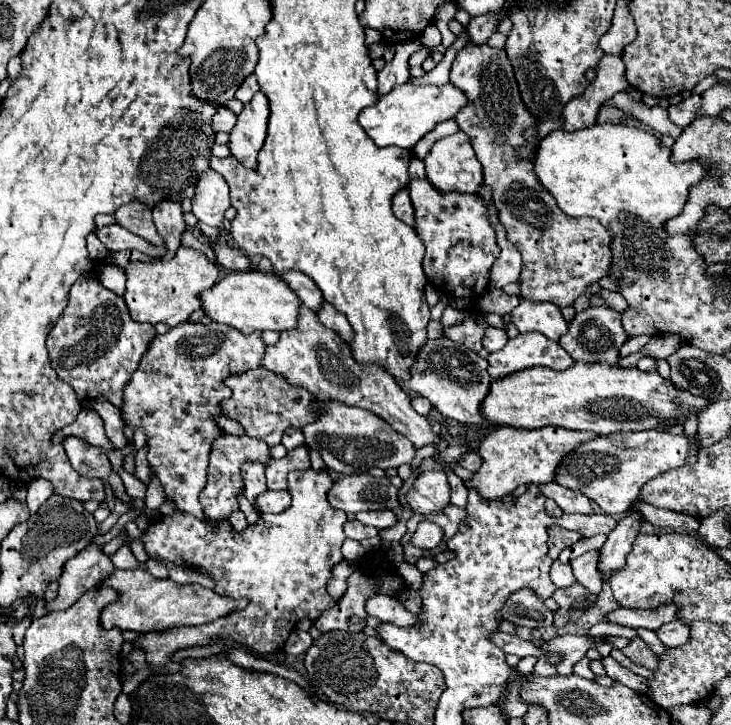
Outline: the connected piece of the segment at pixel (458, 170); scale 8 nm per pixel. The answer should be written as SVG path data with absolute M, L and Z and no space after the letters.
M457 131L453 135L447 135L439 139L429 155L425 157L425 169L429 181L441 189L441 191L461 191L461 193L477 193L477 189L483 185L483 169L473 153L473 145L469 137L465 137L463 131Z

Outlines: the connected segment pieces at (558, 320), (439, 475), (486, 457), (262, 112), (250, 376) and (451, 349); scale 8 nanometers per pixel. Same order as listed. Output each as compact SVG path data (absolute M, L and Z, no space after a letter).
M519 301L511 317L521 333L541 331L549 339L559 339L567 331L567 321L563 319L561 309L549 301Z
M425 471L421 473L413 489L407 493L407 503L415 513L429 515L429 513L441 513L451 501L451 487L447 483L447 477L443 471Z
M497 427L493 433L489 433L481 447L479 455L483 457L483 465L477 471L477 475L471 481L465 481L467 487L477 487L481 497L497 499L511 491L515 491L519 485L527 483L549 483L553 481L553 473L557 471L557 465L565 455L569 455L579 443L591 441L597 437L595 433L577 433L573 429L561 429L561 427L541 427L533 431L525 429L513 429L513 427Z
M255 93L251 103L247 103L237 117L237 125L231 131L231 153L245 167L255 169L257 153L267 137L267 119L269 117L269 99L263 93Z
M261 367L249 369L243 375L231 375L223 383L233 391L233 395L221 403L221 413L229 419L235 419L245 429L245 435L263 439L271 447L281 443L285 429L303 429L311 419L317 419L311 411L315 397L309 393L309 389L289 385L289 381L283 377L277 377L275 373L269 373Z
M447 337L427 339L427 343L419 349L409 373L411 377L395 379L397 385L407 393L423 395L431 401L431 405L445 417L451 417L459 423L475 423L475 425L489 425L489 421L479 413L479 405L489 391L491 377L487 373L489 361L481 355L465 349L465 345L457 345Z

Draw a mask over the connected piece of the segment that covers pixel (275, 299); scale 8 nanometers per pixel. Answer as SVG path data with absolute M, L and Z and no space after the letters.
M245 271L245 273L229 273L221 281L217 281L211 289L201 293L201 307L205 313L217 321L227 323L249 335L253 331L285 331L297 325L301 299L285 281L281 281L275 273L261 271Z

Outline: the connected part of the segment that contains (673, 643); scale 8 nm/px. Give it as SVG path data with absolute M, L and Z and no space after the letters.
M671 621L665 623L661 629L657 629L657 637L663 645L667 647L677 647L683 645L689 639L689 625L681 623L681 621Z

